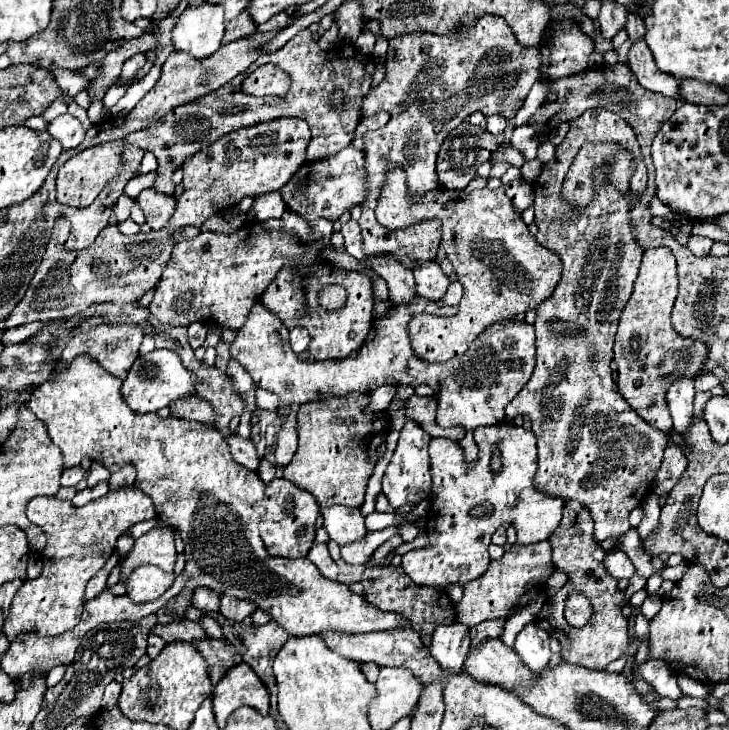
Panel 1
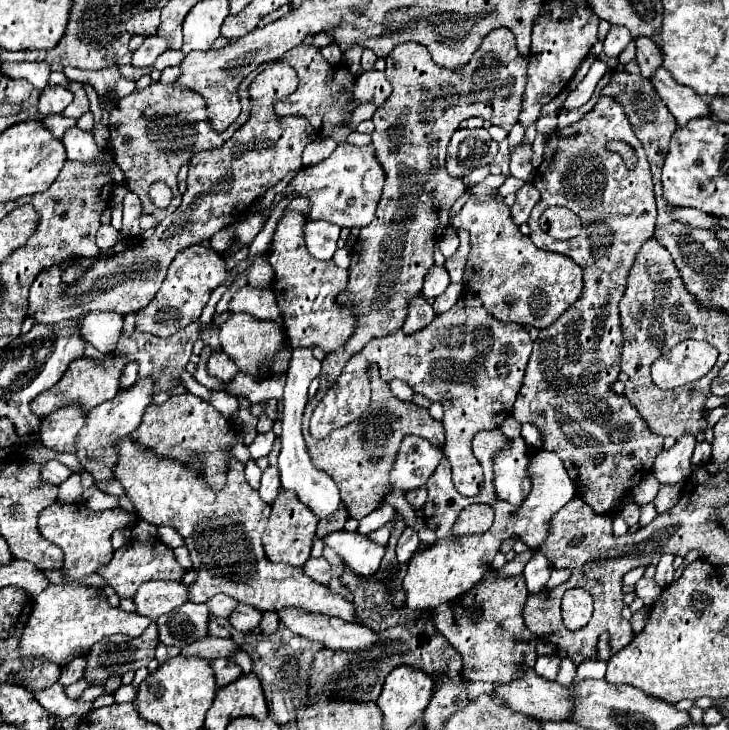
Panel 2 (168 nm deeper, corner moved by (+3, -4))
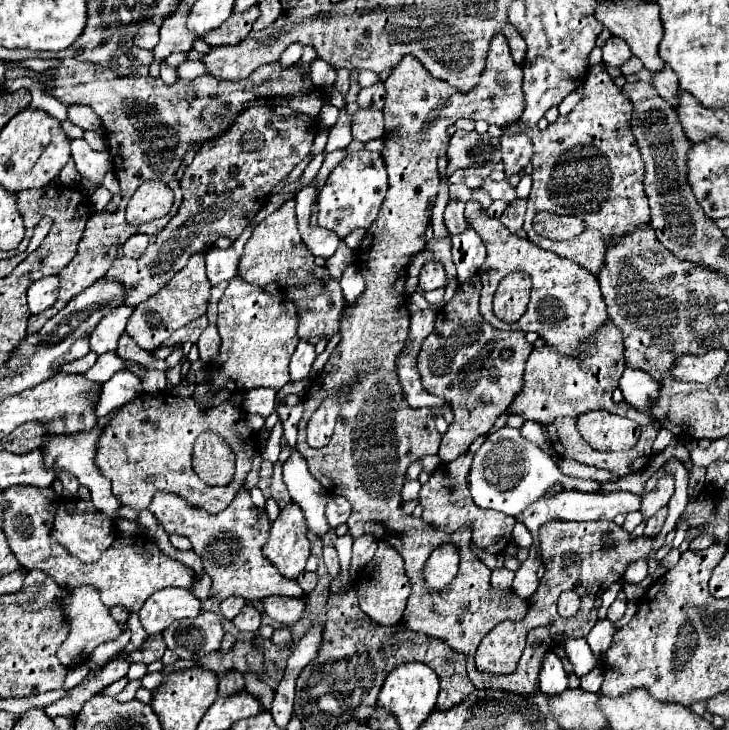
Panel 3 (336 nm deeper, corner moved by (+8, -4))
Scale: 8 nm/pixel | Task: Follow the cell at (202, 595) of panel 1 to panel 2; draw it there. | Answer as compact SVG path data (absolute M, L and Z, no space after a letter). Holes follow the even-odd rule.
M219 594L219 596L209 598L209 600L205 602L205 606L209 608L209 612L211 612L213 616L217 616L217 618L227 618L227 616L235 610L237 604L239 604L239 602L231 600L231 598L225 596L225 594Z

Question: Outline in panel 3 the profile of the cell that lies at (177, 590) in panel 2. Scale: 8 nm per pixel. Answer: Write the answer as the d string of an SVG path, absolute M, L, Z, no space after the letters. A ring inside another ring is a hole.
M164 588L146 600L138 614L148 634L162 634L174 620L196 618L200 612L202 602L190 590Z

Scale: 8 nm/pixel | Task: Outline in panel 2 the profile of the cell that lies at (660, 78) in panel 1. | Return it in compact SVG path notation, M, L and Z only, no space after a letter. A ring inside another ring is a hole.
M663 66L655 70L655 74L651 76L651 84L655 86L659 98L669 108L669 112L675 116L679 126L683 126L685 122L693 118L709 116L707 100L699 98L699 94L695 94L691 88L675 82Z

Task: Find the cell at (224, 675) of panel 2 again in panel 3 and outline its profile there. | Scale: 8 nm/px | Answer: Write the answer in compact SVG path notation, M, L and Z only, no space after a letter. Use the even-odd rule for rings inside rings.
M228 672L224 676L220 676L220 686L218 686L218 694L220 696L232 696L238 692L244 692L244 676L238 672Z

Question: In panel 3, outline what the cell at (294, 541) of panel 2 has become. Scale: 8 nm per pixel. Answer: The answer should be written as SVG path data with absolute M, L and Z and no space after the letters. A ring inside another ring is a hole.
M290 502L270 528L264 556L290 580L296 580L310 556L310 542L306 538L306 518L298 504Z

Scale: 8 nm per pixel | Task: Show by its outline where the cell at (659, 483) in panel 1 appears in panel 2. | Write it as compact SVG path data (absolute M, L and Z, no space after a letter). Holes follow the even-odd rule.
M681 484L679 486L661 486L657 492L657 498L653 500L657 506L657 512L665 512L665 510L673 508L681 498L681 490L683 490Z

